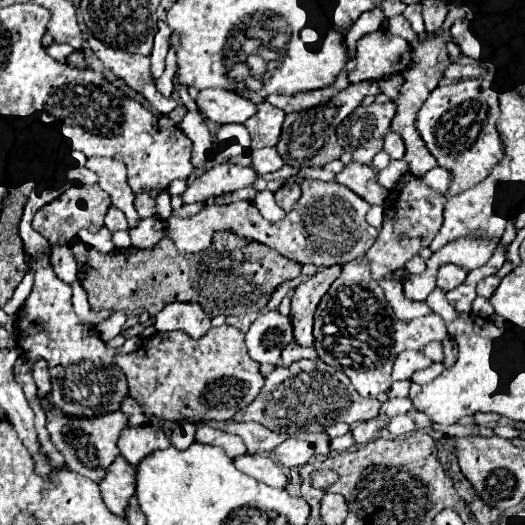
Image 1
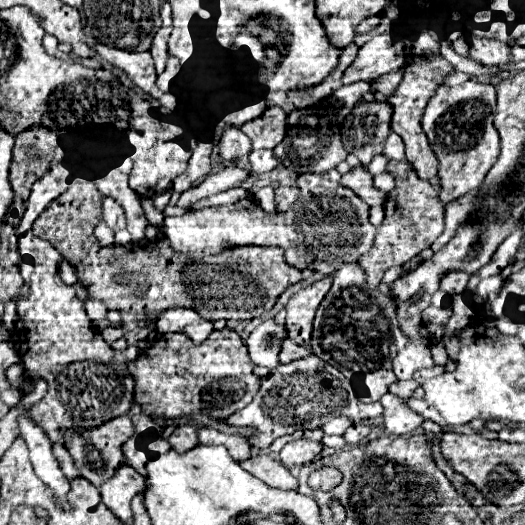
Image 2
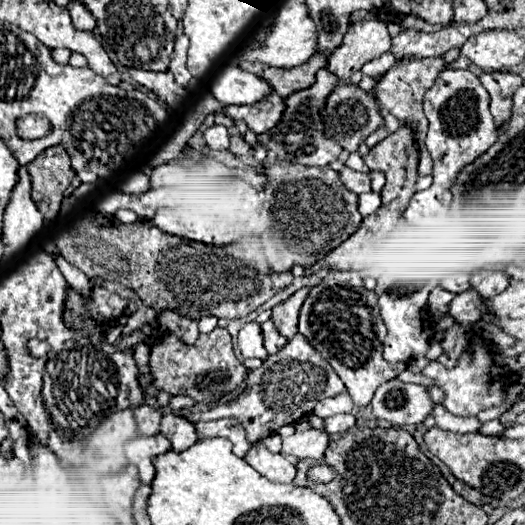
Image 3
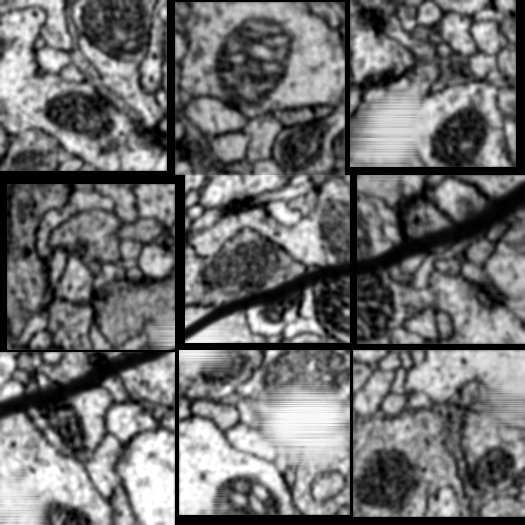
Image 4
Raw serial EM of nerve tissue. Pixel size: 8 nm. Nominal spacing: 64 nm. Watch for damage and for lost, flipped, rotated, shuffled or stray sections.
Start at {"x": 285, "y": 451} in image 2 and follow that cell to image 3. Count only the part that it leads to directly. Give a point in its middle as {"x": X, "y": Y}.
{"x": 312, "y": 444}

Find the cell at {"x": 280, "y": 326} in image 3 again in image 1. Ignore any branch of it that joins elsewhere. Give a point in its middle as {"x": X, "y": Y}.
{"x": 305, "y": 301}

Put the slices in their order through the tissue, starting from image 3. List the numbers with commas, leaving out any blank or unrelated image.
3, 2, 1, 4

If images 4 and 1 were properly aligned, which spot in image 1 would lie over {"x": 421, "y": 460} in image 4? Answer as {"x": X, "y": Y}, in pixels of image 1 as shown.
{"x": 424, "y": 482}

